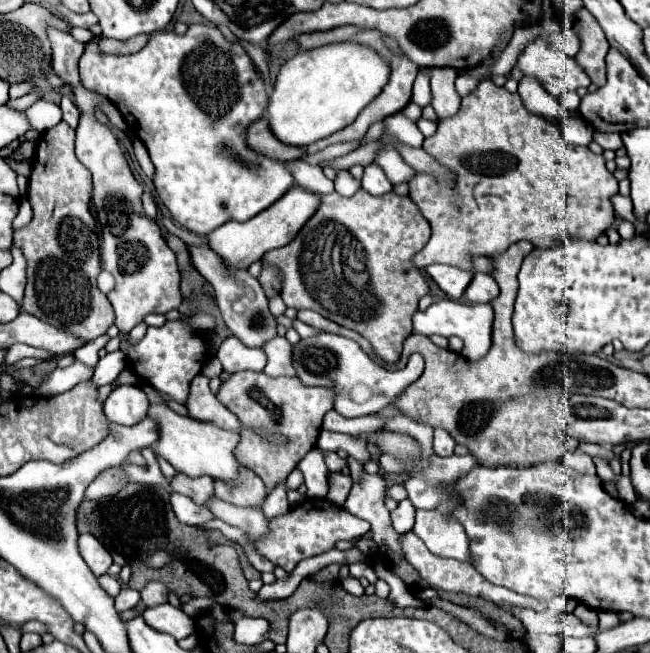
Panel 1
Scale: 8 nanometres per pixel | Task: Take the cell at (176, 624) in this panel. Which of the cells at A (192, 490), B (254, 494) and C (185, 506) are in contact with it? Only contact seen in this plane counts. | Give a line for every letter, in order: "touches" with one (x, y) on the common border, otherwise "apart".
A: apart
B: apart
C: apart

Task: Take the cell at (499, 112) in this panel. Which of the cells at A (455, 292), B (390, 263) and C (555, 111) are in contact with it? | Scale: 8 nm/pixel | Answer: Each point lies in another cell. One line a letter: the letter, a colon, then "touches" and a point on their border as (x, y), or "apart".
A: touches (451, 265)
B: touches (429, 227)
C: touches (532, 112)

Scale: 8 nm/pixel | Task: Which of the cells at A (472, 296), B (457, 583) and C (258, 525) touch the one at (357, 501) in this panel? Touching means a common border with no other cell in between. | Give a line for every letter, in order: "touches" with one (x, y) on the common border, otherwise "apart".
A: apart
B: touches (401, 547)
C: apart

